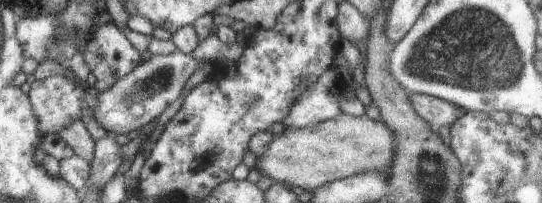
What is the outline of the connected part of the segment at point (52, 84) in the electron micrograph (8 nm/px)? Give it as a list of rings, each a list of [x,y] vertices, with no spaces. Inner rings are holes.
[[[50,76],[44,80],[35,80],[28,96],[32,100],[33,111],[39,122],[40,136],[57,134],[58,129],[66,126],[69,122],[75,121],[88,113],[91,101],[89,90],[77,85],[74,79],[65,76]]]

